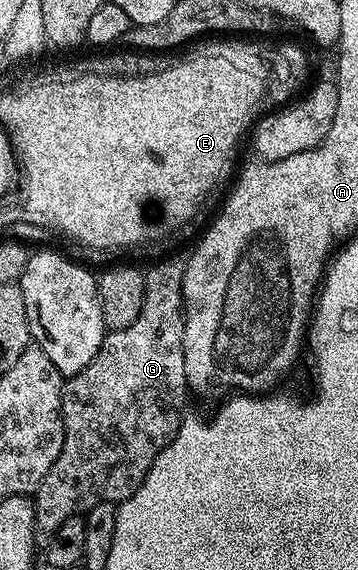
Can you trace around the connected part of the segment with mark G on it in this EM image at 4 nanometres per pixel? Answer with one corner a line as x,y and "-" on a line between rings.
159,261
144,272
145,299
141,315
124,329
112,329
104,336
97,355
85,371
63,382
63,430
65,439
57,463
49,467
49,475
35,488
35,536
46,543
65,523
80,511
97,507
97,503
124,501
145,479
153,459
175,438
184,416
183,404
189,398
185,375
183,346
183,265
175,261

